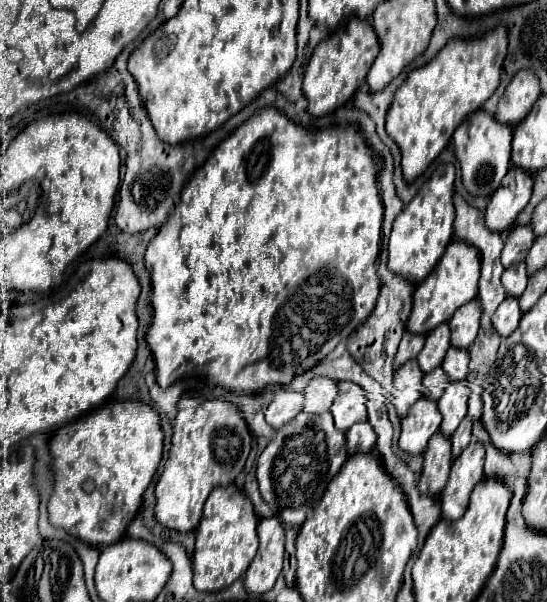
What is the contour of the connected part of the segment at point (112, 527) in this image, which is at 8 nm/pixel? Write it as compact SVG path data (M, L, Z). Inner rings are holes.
M115 401L59 427L49 441L53 493L49 521L89 545L117 543L139 511L143 493L163 457L159 413L141 401Z

